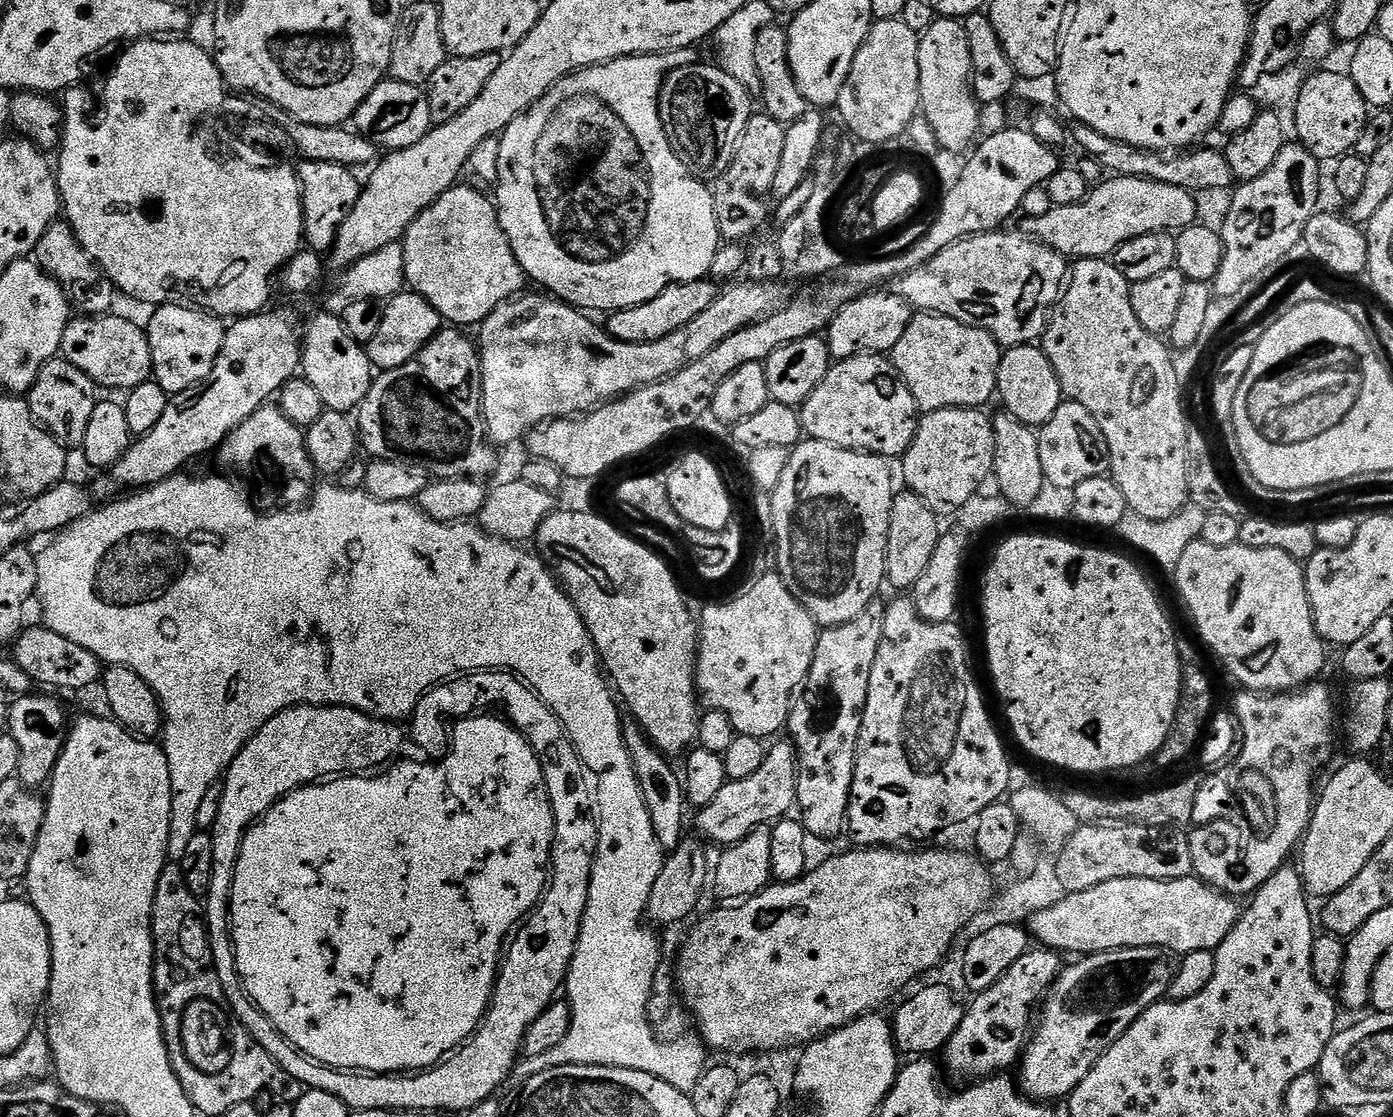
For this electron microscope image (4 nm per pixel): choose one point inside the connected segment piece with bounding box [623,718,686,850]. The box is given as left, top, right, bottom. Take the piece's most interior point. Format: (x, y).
(662, 787)

